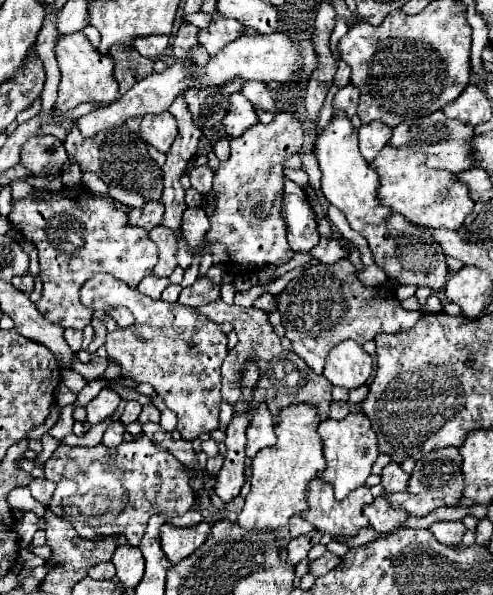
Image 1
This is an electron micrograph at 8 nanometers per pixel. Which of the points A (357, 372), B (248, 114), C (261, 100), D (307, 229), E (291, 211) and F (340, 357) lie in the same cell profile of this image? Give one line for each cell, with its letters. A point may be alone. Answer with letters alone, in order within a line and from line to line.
A F
B
C
D E

